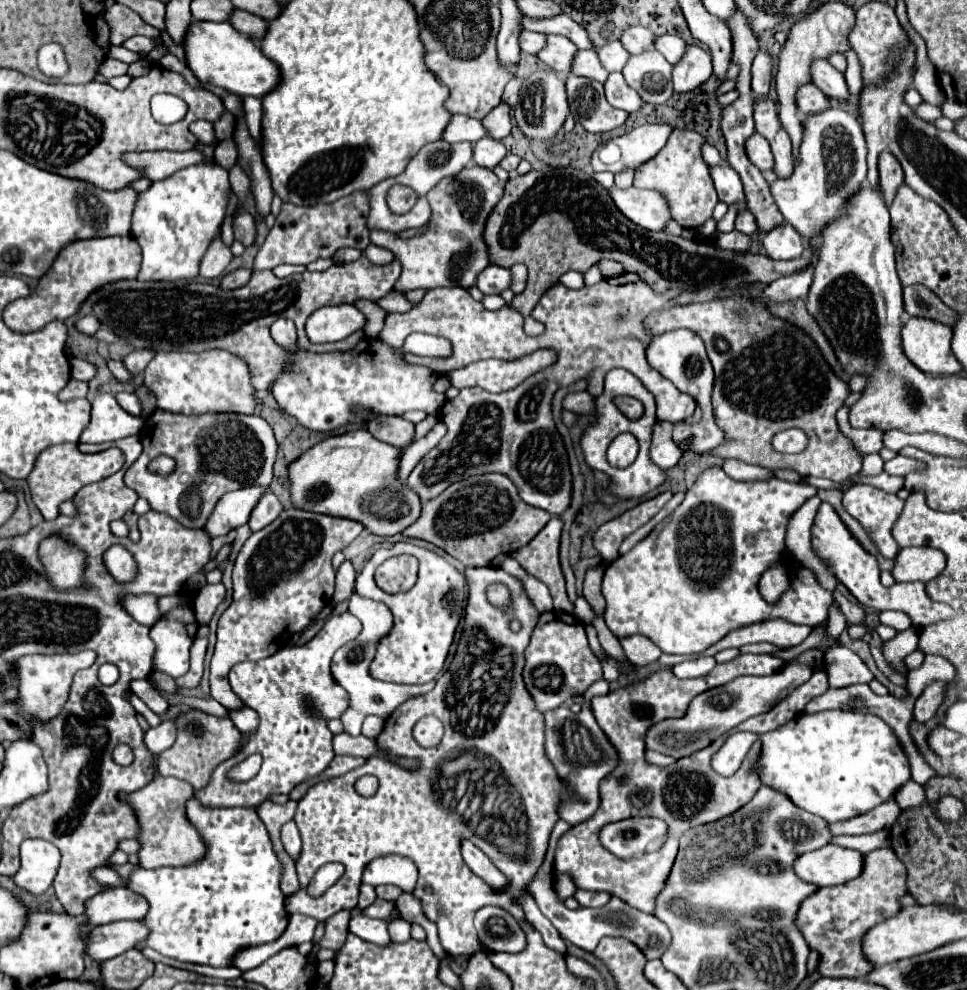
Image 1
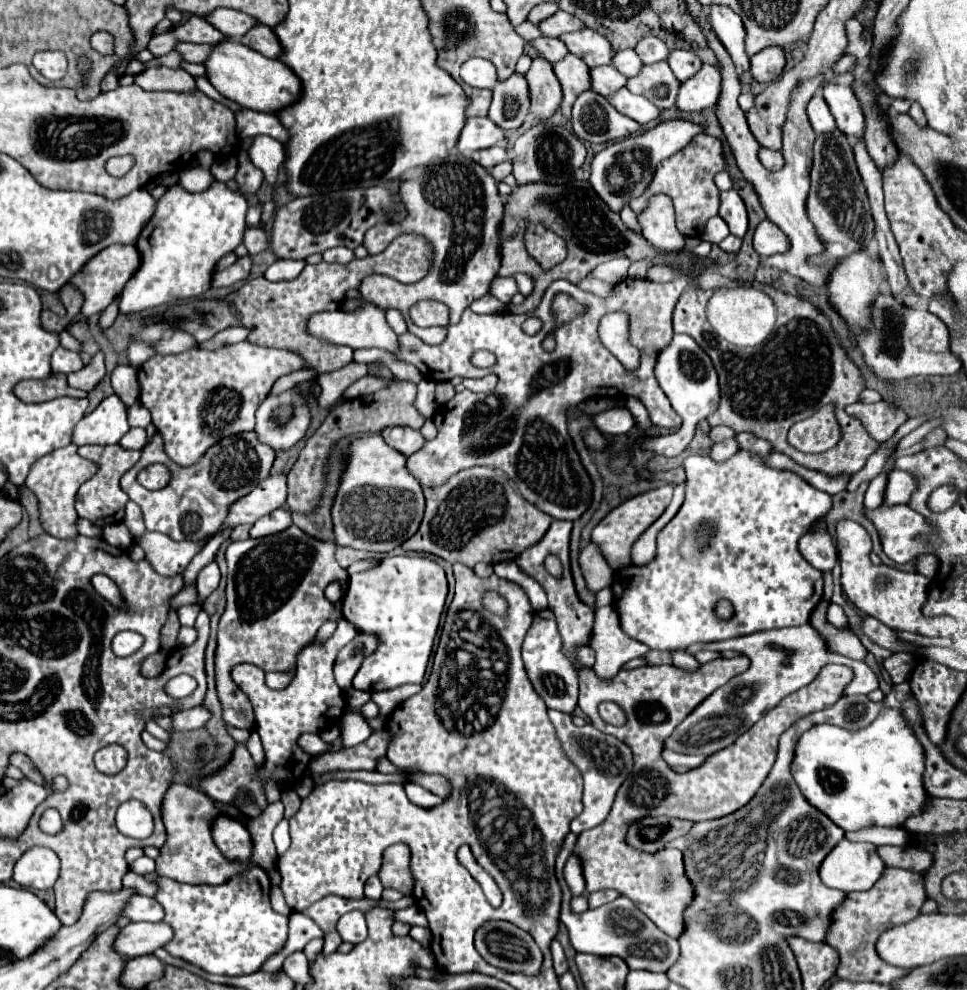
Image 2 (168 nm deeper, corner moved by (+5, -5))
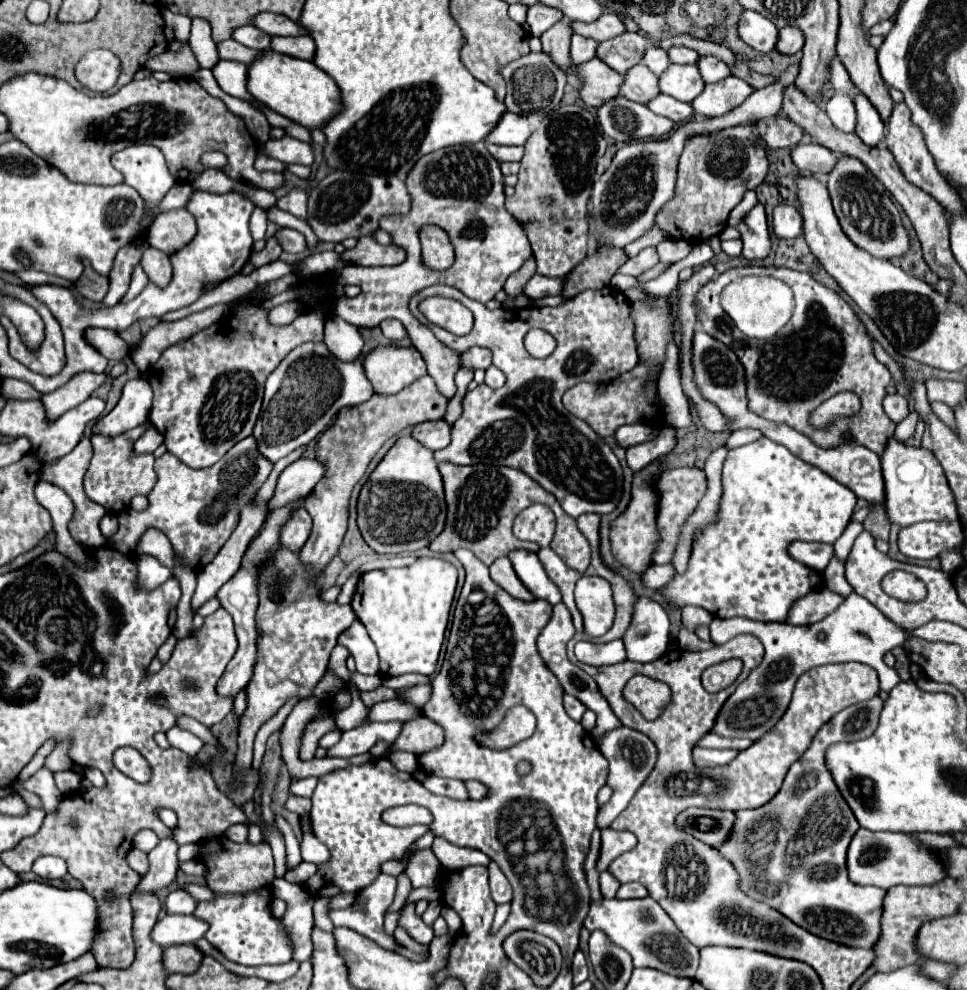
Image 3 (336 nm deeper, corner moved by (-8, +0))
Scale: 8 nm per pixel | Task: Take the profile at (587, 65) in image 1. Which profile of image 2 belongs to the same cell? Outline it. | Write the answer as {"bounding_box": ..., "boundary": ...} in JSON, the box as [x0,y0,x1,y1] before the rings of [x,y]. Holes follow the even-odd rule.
{"bounding_box":[591,66,627,98],"boundary":[[[599,66],[599,70],[591,70],[591,80],[593,90],[605,98],[609,98],[627,84],[627,76],[623,76],[613,66]]]}

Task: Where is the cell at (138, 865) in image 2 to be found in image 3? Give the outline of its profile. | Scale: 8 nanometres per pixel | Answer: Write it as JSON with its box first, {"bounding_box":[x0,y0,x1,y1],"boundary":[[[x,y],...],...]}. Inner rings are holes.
{"bounding_box":[179,860,206,876],"boundary":[[[200,860],[179,862],[179,869],[184,871],[186,874],[194,876],[203,876],[204,873],[206,872],[206,866]]]}

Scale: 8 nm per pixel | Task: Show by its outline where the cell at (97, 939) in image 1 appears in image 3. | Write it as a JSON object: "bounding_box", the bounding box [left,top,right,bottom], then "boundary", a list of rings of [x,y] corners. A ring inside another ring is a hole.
{"bounding_box":[152,915,208,947],"boundary":[[[166,915],[152,929],[152,941],[160,947],[194,943],[204,937],[208,925],[194,915]]]}

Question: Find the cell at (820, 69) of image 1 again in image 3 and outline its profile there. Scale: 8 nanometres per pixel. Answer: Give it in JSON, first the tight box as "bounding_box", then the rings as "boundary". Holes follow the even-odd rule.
{"bounding_box":[854,93,884,145],"boundary":[[[856,93],[854,107],[856,107],[856,135],[866,145],[878,145],[880,139],[884,137],[884,123],[878,111],[870,105],[870,101],[862,93]]]}

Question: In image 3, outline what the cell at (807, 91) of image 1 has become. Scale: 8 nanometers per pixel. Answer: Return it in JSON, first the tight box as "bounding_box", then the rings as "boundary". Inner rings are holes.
{"bounding_box":[824,93,856,133],"boundary":[[[834,93],[824,107],[826,115],[830,117],[830,121],[846,133],[852,133],[856,127],[856,109],[852,103],[852,97],[848,97],[846,93]]]}

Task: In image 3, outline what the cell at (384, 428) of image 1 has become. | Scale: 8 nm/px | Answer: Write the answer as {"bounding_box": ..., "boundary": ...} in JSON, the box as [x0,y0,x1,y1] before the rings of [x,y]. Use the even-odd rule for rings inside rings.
{"bounding_box":[412,421,450,449],"boundary":[[[428,421],[412,429],[412,437],[428,449],[444,449],[450,443],[450,425],[446,421]]]}

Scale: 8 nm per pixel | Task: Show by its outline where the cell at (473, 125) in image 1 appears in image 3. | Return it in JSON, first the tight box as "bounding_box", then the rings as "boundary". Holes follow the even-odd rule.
{"bounding_box":[486,113,532,145],"boundary":[[[504,113],[500,121],[496,123],[494,131],[488,133],[486,143],[496,143],[496,145],[524,145],[526,139],[530,137],[532,129],[526,117],[514,115],[514,113]]]}

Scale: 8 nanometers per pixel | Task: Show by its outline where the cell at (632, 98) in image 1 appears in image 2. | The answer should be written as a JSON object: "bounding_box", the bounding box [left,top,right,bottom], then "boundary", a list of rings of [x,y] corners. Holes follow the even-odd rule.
{"bounding_box":[609,88,661,124],"boundary":[[[623,88],[623,90],[619,90],[619,94],[611,96],[609,102],[611,102],[621,114],[637,120],[639,124],[647,124],[647,122],[659,118],[659,114],[661,114],[661,110],[659,110],[651,100],[647,100],[647,98],[643,98],[643,96],[635,96],[635,94],[631,94],[627,88]]]}

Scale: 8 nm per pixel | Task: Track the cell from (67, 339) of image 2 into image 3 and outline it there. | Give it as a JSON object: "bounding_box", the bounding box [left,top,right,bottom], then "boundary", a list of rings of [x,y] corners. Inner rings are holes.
{"bounding_box":[86,329,130,359],"boundary":[[[86,329],[86,341],[106,359],[126,359],[130,345],[120,339],[120,335],[112,329]]]}

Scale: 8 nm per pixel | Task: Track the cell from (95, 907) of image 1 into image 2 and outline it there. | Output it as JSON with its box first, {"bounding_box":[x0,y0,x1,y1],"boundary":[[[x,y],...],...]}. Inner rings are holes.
{"bounding_box":[121,896,165,922],"boundary":[[[133,896],[131,902],[125,906],[123,914],[121,916],[127,916],[131,922],[161,922],[165,912],[163,912],[163,906],[159,906],[159,902],[155,898],[149,898],[149,896]]]}

